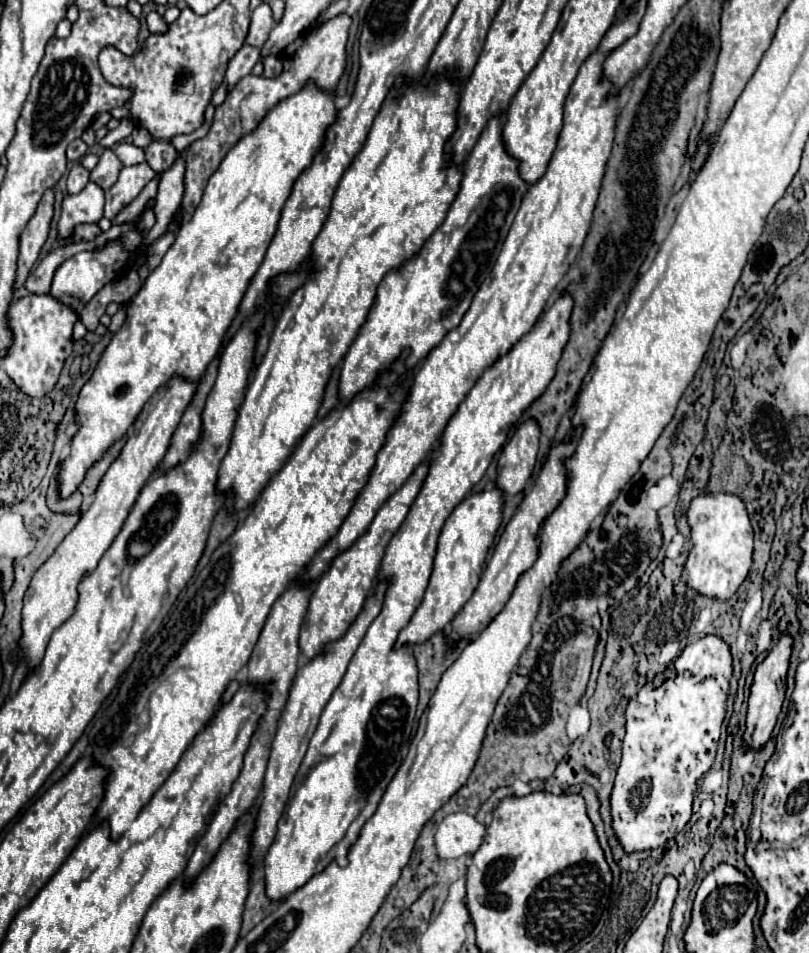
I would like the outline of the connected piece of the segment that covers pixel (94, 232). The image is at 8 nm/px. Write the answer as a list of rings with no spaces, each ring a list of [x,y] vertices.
[[[81,224],[75,228],[75,238],[79,240],[93,240],[101,234],[101,228],[97,224]]]

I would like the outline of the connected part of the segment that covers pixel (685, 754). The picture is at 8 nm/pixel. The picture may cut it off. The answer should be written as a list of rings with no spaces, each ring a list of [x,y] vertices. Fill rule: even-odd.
[[[705,636],[689,644],[661,676],[655,676],[651,684],[643,686],[637,696],[629,700],[625,710],[625,738],[621,744],[623,756],[611,790],[611,828],[625,854],[655,850],[689,822],[697,780],[715,760],[731,674],[729,646],[717,636]]]

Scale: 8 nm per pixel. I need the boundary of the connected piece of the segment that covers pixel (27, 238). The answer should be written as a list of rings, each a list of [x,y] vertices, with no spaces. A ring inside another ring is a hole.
[[[45,190],[43,198],[37,206],[37,212],[33,214],[29,224],[21,232],[21,250],[19,250],[19,262],[17,262],[19,268],[17,268],[15,288],[25,284],[25,278],[29,274],[31,266],[39,258],[39,252],[41,252],[41,248],[47,240],[47,234],[49,234],[51,218],[53,218],[53,190]]]

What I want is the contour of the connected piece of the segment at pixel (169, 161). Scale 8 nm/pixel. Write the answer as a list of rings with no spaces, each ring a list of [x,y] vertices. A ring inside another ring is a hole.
[[[153,140],[147,148],[145,148],[145,162],[155,170],[155,172],[163,172],[169,170],[173,166],[177,158],[177,150],[167,142],[167,140]]]

